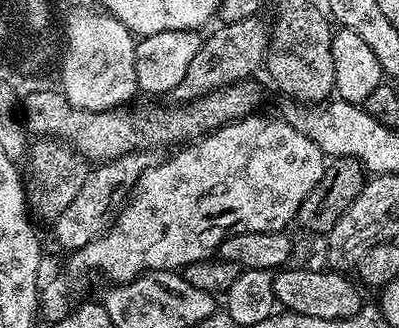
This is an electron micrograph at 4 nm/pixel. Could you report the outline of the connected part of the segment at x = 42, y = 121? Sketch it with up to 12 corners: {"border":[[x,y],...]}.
{"border":[[256,80],[174,109],[83,111],[23,97],[30,134],[90,163],[180,146],[258,112]]}

